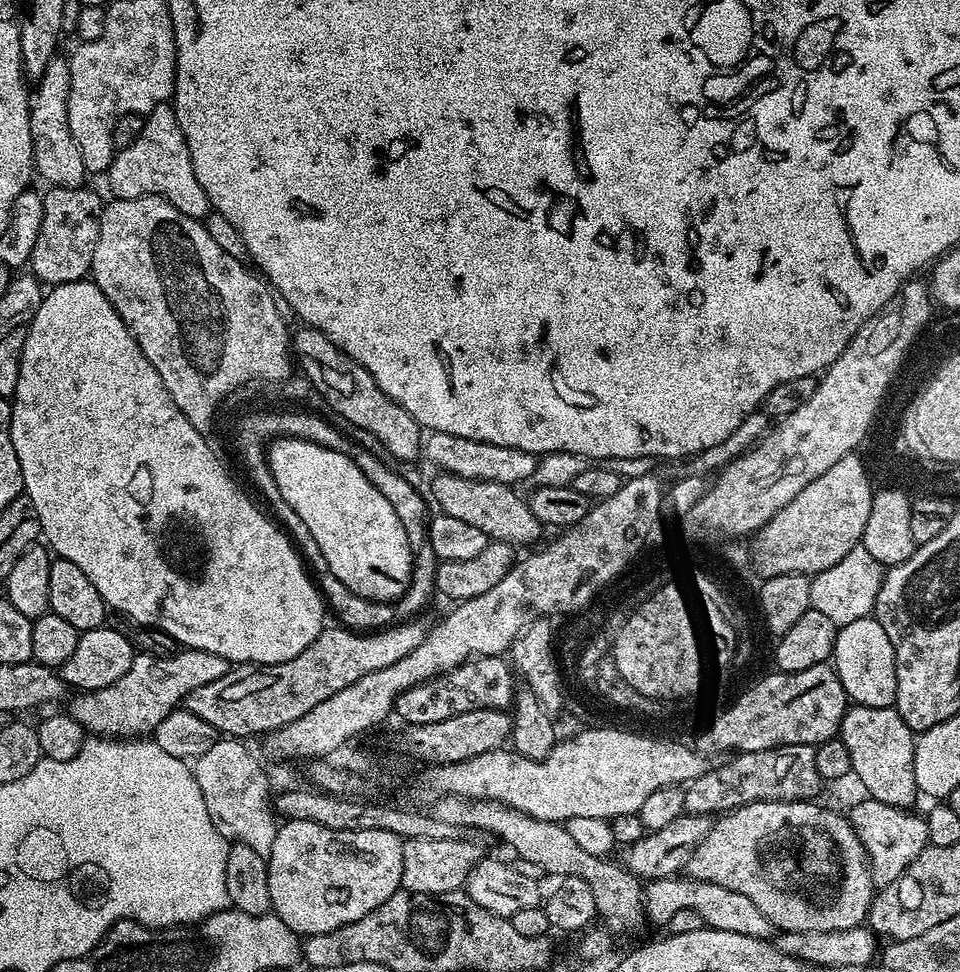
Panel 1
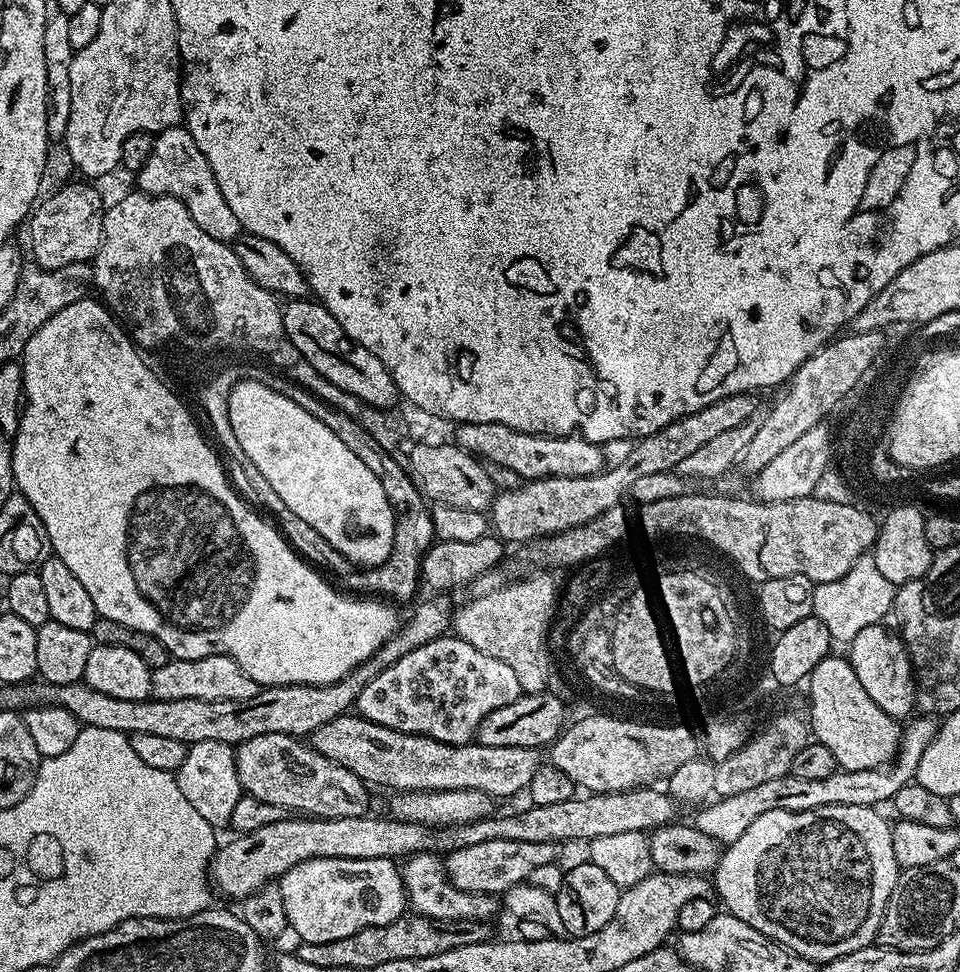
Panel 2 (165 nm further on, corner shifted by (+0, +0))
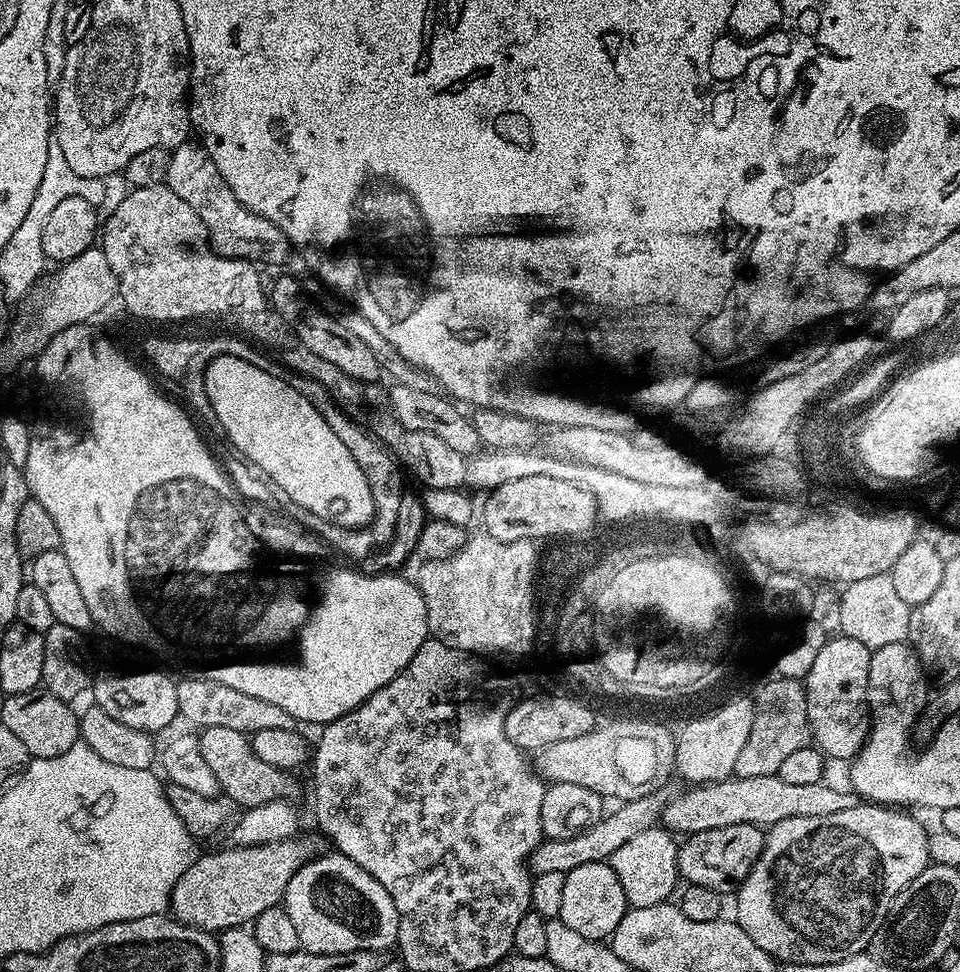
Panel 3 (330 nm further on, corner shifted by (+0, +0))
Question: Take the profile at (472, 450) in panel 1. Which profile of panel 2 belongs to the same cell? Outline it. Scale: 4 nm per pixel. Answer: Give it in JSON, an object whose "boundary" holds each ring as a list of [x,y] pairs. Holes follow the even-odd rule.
{"boundary":[[[466,422],[455,425],[454,443],[481,461],[497,463],[514,470],[524,482],[546,478],[582,478],[597,476],[606,465],[601,445],[590,442],[585,436],[543,436],[514,430],[498,422]]]}

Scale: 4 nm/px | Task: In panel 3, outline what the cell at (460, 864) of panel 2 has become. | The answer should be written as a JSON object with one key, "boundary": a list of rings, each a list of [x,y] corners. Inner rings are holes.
{"boundary":[[[658,791],[646,794],[642,798],[625,800],[619,806],[613,807],[616,809],[614,809],[612,813],[609,811],[607,814],[601,815],[600,821],[598,821],[597,824],[593,824],[591,828],[585,828],[584,831],[577,834],[577,836],[570,837],[569,840],[541,839],[540,845],[530,857],[531,871],[535,873],[535,875],[553,873],[554,871],[565,873],[574,870],[574,866],[586,866],[586,862],[607,861],[620,846],[629,842],[630,838],[637,837],[638,834],[642,834],[643,831],[653,827],[653,825],[659,821],[660,810],[666,800],[666,796],[664,795],[665,793],[663,791]]]}

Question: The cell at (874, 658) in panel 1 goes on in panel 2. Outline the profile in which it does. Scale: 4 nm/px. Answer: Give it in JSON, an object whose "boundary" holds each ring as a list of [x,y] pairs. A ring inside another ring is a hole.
{"boundary":[[[878,623],[866,626],[855,634],[847,645],[846,659],[854,674],[858,674],[862,690],[870,694],[870,699],[878,705],[878,710],[900,722],[911,717],[916,708],[916,677],[912,670],[912,657],[904,647],[904,641],[895,631],[887,632],[884,627],[883,623]]]}

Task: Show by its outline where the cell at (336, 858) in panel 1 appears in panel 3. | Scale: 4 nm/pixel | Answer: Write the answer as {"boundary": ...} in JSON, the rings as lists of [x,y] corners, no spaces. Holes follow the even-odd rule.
{"boundary":[[[321,854],[316,859],[304,864],[290,878],[284,891],[282,907],[290,914],[298,930],[301,949],[314,954],[342,954],[350,950],[370,950],[381,952],[396,944],[400,933],[400,915],[394,910],[390,894],[362,866],[350,862],[350,858],[339,854]]]}

